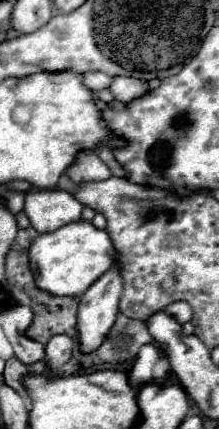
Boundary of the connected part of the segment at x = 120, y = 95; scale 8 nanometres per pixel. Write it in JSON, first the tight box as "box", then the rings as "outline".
{"box":[109,77,149,103],"outline":[[[113,77],[113,83],[111,83],[109,91],[113,93],[113,97],[117,101],[129,103],[129,101],[133,101],[139,95],[145,95],[149,91],[149,87],[141,79],[133,79],[133,77]]]}

